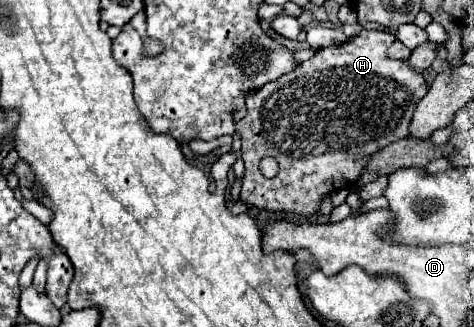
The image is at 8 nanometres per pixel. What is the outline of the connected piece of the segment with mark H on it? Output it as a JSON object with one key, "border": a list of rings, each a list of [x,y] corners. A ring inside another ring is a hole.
{"border":[[[363,29],[349,43],[319,49],[315,57],[295,67],[291,73],[245,97],[247,115],[237,123],[237,133],[241,135],[241,159],[245,161],[241,187],[243,203],[267,211],[311,217],[319,209],[321,197],[351,185],[377,149],[407,137],[415,105],[425,95],[425,79],[421,73],[415,73],[405,59],[387,57],[387,49],[393,41],[393,33]],[[263,157],[275,157],[279,163],[279,173],[273,179],[265,179],[259,171],[259,161]]]}

